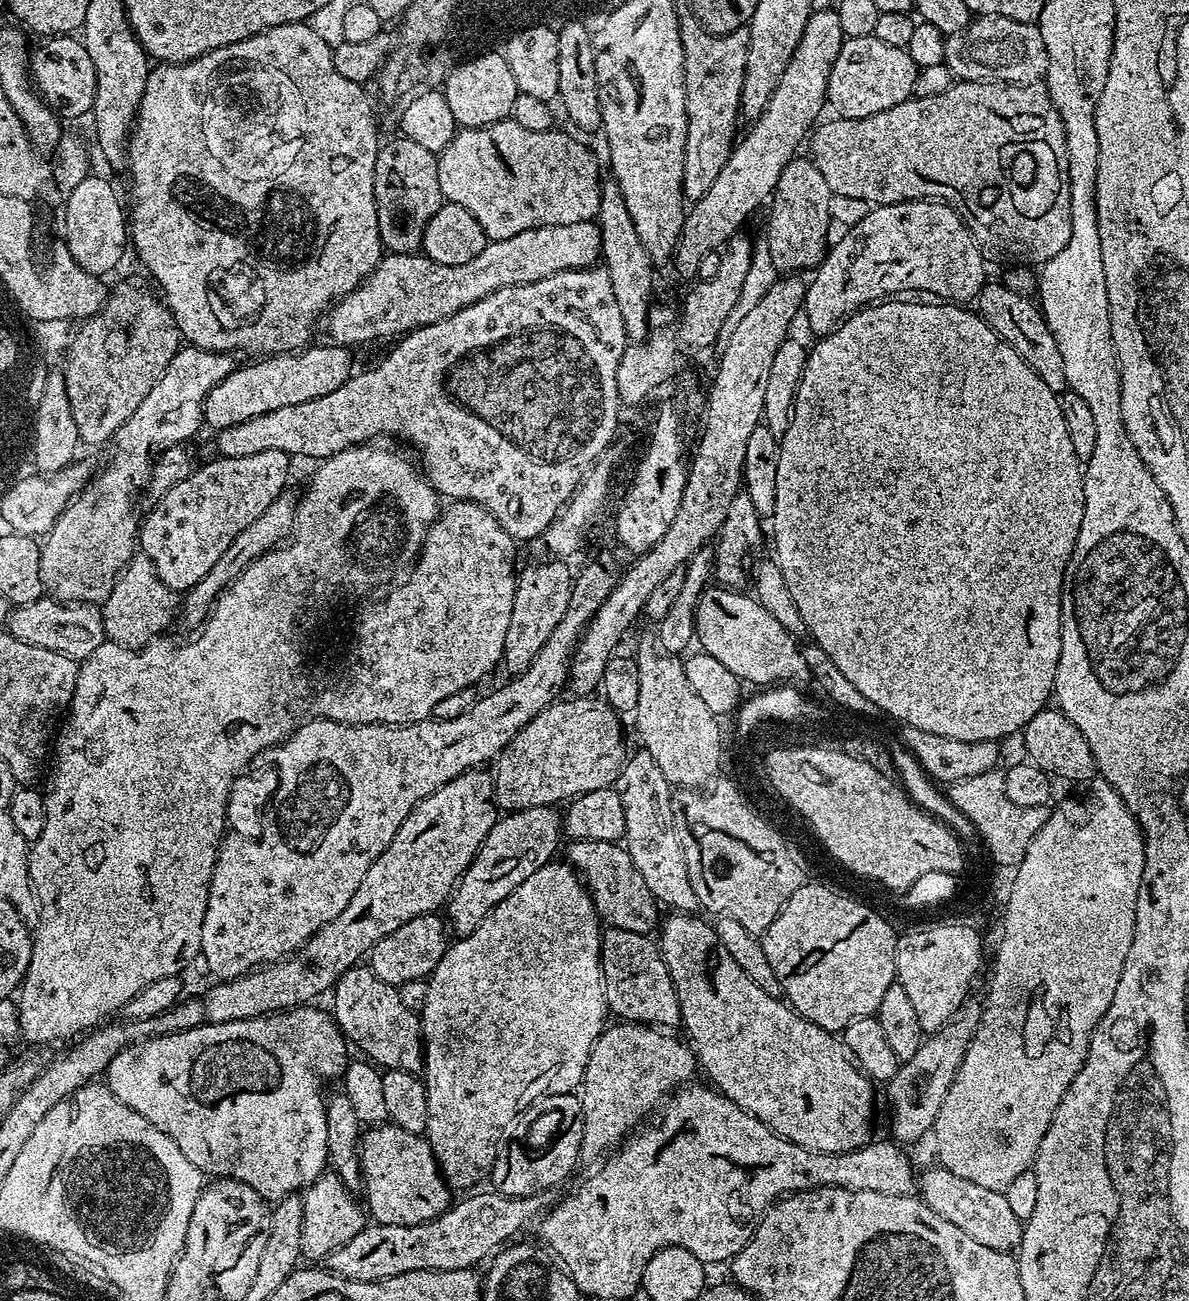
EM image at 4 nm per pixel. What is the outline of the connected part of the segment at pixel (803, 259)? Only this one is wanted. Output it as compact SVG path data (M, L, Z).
M793 158L782 170L770 200L772 213L768 216L766 241L770 258L780 274L804 274L815 269L830 247L828 227L834 224L830 212L832 191L811 159L800 159Z

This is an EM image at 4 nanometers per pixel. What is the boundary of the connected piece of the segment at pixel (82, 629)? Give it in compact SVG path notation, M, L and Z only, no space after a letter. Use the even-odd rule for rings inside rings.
M47 594L39 600L29 604L17 604L8 613L6 631L14 638L24 642L30 642L36 646L42 646L46 650L54 650L58 654L66 654L72 660L83 662L87 656L94 654L100 644L105 643L104 614L99 604L87 604L81 600L63 601L55 599Z

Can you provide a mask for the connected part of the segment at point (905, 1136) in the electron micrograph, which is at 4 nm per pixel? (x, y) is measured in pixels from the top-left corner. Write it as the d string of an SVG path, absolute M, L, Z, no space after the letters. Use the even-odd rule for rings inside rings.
M970 994L953 1016L953 1020L939 1031L931 1033L921 1043L918 1053L910 1062L910 1068L913 1068L912 1074L922 1091L914 1092L913 1084L906 1080L906 1072L902 1070L887 1083L886 1088L888 1088L892 1106L893 1134L891 1135L897 1143L909 1146L908 1144L920 1139L927 1131L929 1133L933 1129L944 1096L950 1085L953 1084L953 1079L956 1077L969 1044L976 1036L981 1011L981 997L979 1000L976 994ZM964 1020L968 1020L968 1028L964 1028Z

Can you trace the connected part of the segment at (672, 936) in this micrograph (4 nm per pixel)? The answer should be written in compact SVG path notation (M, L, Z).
M672 914L669 916L672 917L669 920L667 917L663 921L662 931L658 936L658 947L665 962L668 963L672 980L676 984L683 1031L686 1030L692 1035L690 1044L694 1049L699 1067L713 1080L709 1081L714 1085L716 1091L728 1100L734 1101L746 1114L761 1120L772 1132L777 1132L791 1144L797 1144L811 1152L829 1152L830 1154L853 1152L869 1143L868 1131L872 1128L872 1088L874 1088L874 1084L861 1072L860 1065L852 1059L852 1053L844 1045L843 1039L839 1035L828 1032L822 1026L810 1022L805 1016L799 1016L796 1009L785 1003L780 996L766 994L766 990L762 990L762 986L750 982L750 978L746 978L746 970L742 970L738 966L738 962L734 962L734 958L730 958L730 954L726 954L726 946L722 946L722 942L716 936L715 927L709 921L707 924L706 921L699 920L701 917L696 914Z

